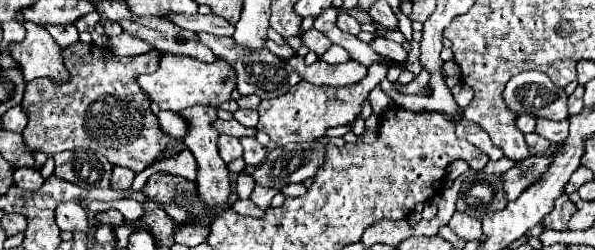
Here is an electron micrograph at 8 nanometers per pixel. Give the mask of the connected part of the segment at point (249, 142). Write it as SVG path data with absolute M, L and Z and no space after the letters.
M242 137L240 139L242 147L244 147L244 161L248 167L258 167L266 161L266 155L268 155L268 149L264 145L260 145L254 137Z

